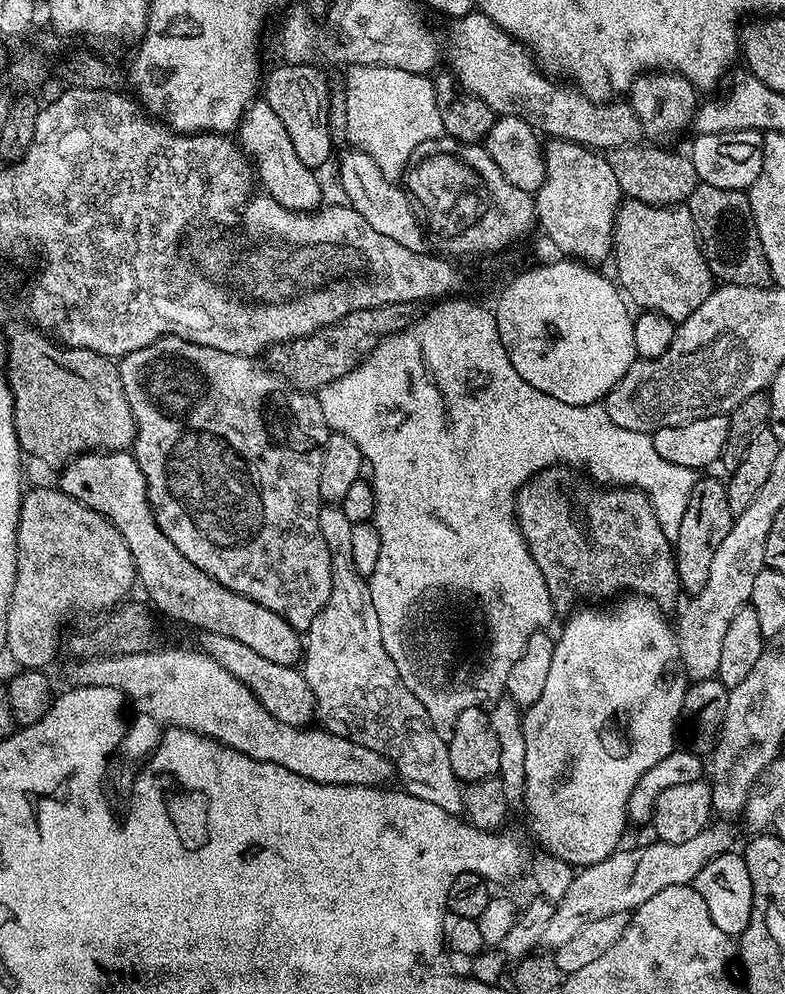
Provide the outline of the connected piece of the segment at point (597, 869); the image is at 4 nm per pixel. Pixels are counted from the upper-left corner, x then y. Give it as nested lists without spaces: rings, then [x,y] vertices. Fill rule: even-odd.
[[[724,824],[718,825],[717,828],[715,826],[703,828],[701,832],[694,834],[694,838],[689,838],[686,842],[656,840],[651,843],[642,845],[640,849],[632,848],[629,852],[617,850],[602,862],[579,869],[573,875],[570,890],[566,890],[565,897],[555,901],[550,914],[550,922],[546,922],[546,926],[542,926],[540,931],[539,943],[544,943],[549,948],[548,950],[558,949],[566,942],[570,942],[570,938],[574,938],[574,934],[578,934],[578,930],[582,926],[586,926],[590,922],[598,922],[598,918],[607,918],[610,914],[619,912],[631,914],[638,906],[642,906],[642,902],[646,902],[646,898],[654,898],[654,894],[658,894],[658,890],[666,890],[666,886],[692,884],[698,870],[702,870],[702,866],[706,866],[706,862],[710,862],[716,856],[721,856],[723,852],[729,851],[733,847],[732,832]]]

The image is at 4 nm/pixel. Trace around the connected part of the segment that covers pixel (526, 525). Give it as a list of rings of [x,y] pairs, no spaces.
[[[546,468],[542,472],[536,473],[531,480],[527,480],[516,493],[516,522],[520,526],[520,532],[524,535],[524,540],[528,544],[530,554],[534,562],[538,562],[538,568],[542,570],[542,576],[546,578],[546,586],[550,590],[553,609],[557,613],[568,614],[573,611],[581,602],[588,602],[591,596],[612,596],[617,594],[635,594],[644,596],[647,600],[653,600],[655,604],[667,606],[676,600],[676,595],[681,595],[680,579],[676,573],[676,557],[674,555],[673,541],[664,533],[662,526],[656,517],[656,511],[652,509],[652,501],[646,492],[641,492],[635,486],[608,486],[601,490],[599,487],[591,486],[587,488],[584,484],[579,484],[567,471],[556,468]]]

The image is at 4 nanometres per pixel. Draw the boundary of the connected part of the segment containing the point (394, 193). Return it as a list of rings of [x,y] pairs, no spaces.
[[[359,150],[351,151],[340,156],[340,188],[344,191],[343,199],[354,211],[362,214],[362,218],[366,218],[366,222],[370,222],[370,226],[374,226],[378,234],[398,242],[398,246],[406,246],[406,250],[429,251],[426,229],[413,205],[412,197],[395,179],[382,174],[370,154]]]

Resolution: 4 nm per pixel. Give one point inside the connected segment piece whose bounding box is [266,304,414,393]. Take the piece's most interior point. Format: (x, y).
(310, 363)

